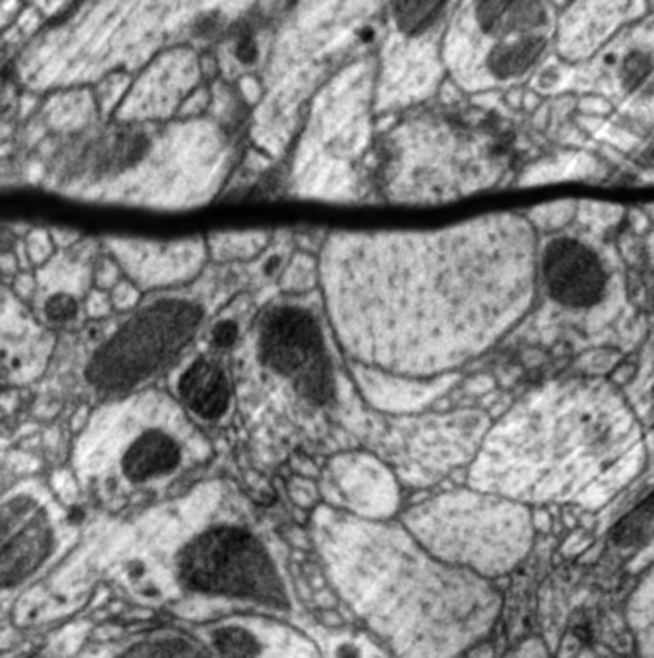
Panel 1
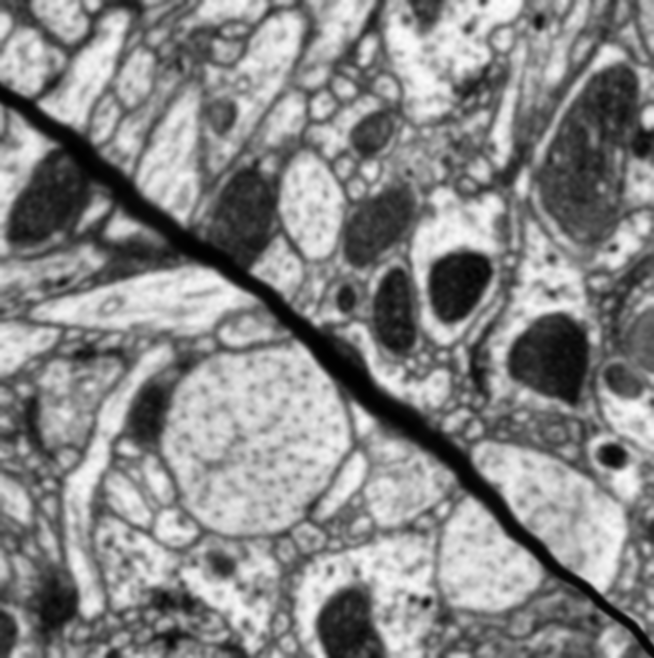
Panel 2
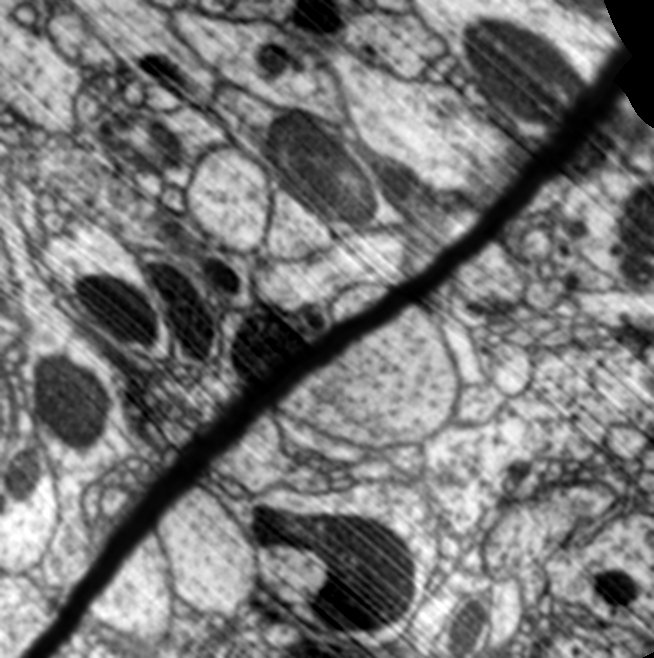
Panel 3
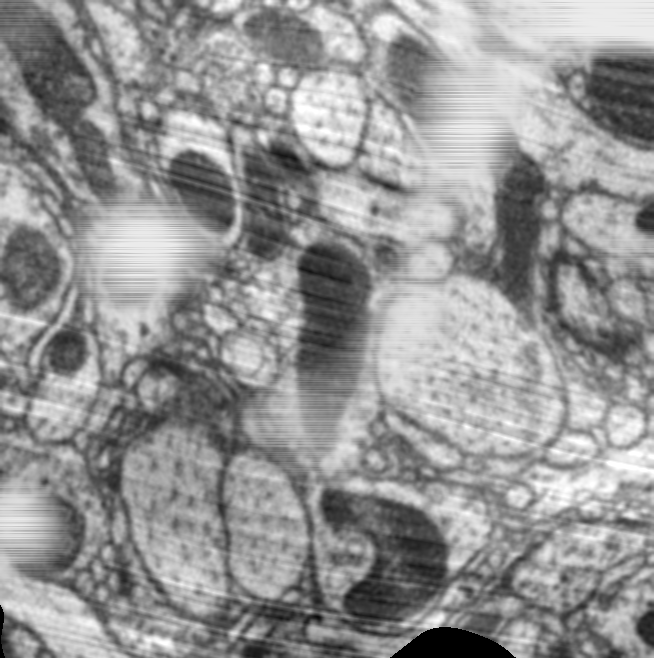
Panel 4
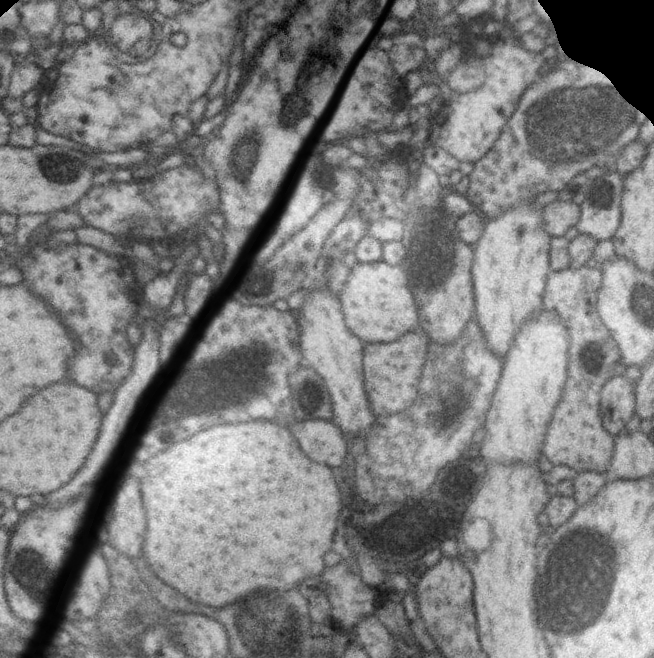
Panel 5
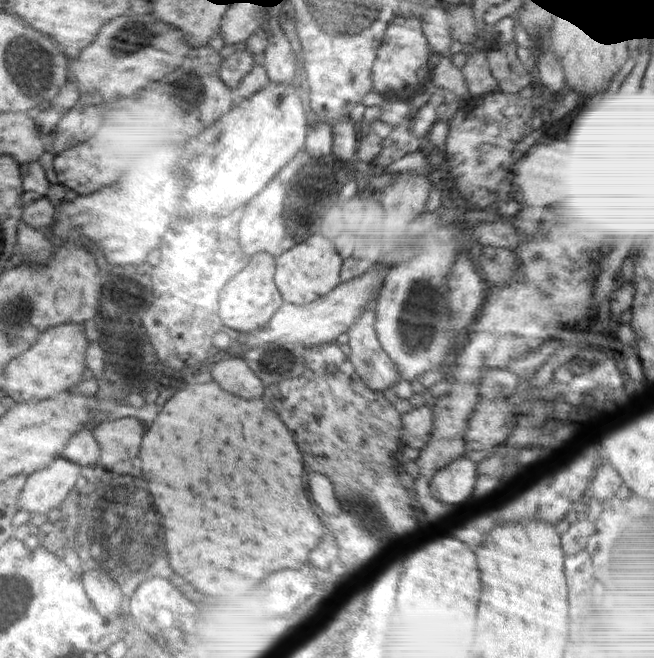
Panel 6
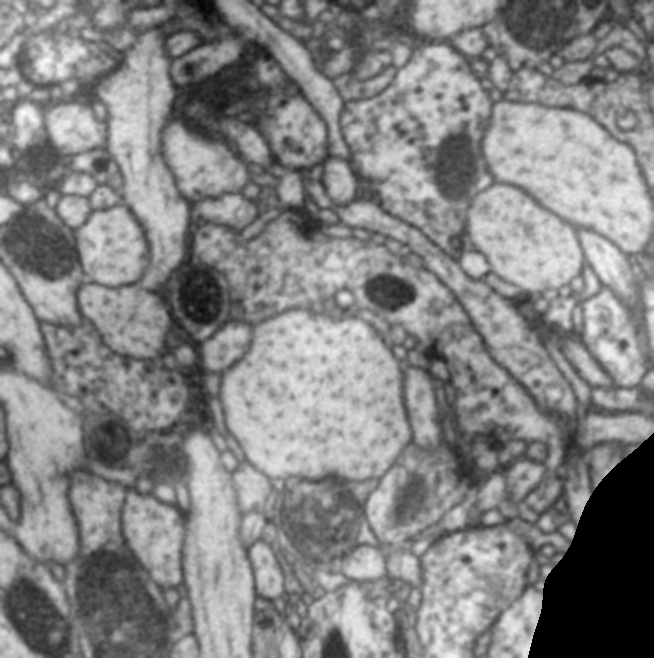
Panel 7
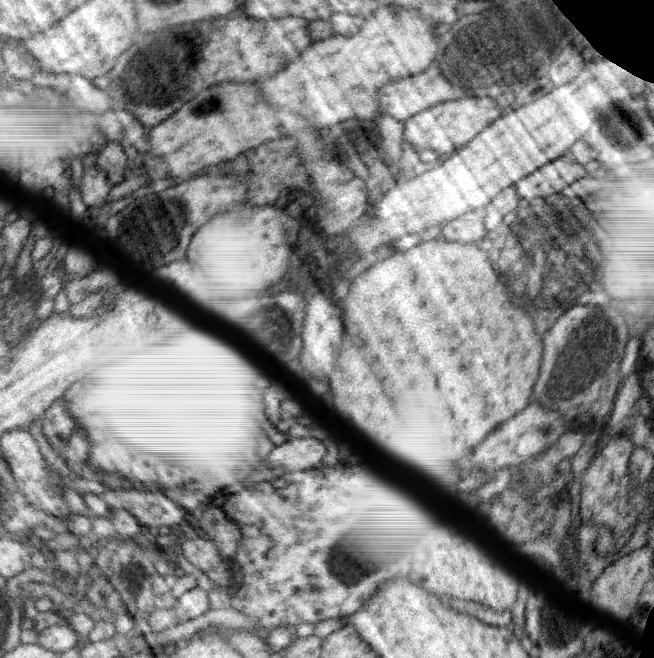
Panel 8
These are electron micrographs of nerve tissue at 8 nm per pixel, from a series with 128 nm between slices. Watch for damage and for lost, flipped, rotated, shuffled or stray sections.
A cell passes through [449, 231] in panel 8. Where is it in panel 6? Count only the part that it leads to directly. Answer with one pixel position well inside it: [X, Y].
[118, 440]

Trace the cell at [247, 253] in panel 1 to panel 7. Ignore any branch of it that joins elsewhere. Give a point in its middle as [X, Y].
[133, 322]

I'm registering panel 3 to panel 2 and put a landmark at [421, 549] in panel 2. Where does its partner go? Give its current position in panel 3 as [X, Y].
[248, 517]

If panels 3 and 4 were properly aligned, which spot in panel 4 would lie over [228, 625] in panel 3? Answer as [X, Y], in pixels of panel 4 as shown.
[267, 607]

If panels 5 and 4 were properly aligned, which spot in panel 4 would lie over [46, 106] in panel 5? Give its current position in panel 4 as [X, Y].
[7, 343]

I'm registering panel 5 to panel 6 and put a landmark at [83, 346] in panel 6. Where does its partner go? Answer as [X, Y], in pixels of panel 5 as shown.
[441, 560]

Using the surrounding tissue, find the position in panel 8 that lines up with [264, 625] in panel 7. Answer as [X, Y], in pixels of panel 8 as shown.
[596, 142]

